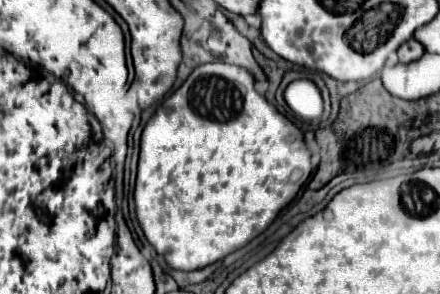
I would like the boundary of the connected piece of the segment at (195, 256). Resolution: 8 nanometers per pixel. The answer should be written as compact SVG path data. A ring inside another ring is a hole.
M207 63L199 65L189 79L169 97L163 101L163 105L157 109L157 113L149 119L149 123L143 129L141 135L141 153L139 153L139 171L137 171L137 185L135 185L135 205L137 205L137 219L145 231L145 237L149 243L157 249L159 255L165 257L165 261L173 269L181 271L195 271L203 269L229 253L245 247L251 239L255 239L259 233L263 233L273 219L280 212L291 205L303 187L303 183L309 179L313 167L311 167L311 153L305 145L303 131L297 129L285 115L281 115L263 95L259 95L253 87L253 75L241 67L229 65L229 63Z

